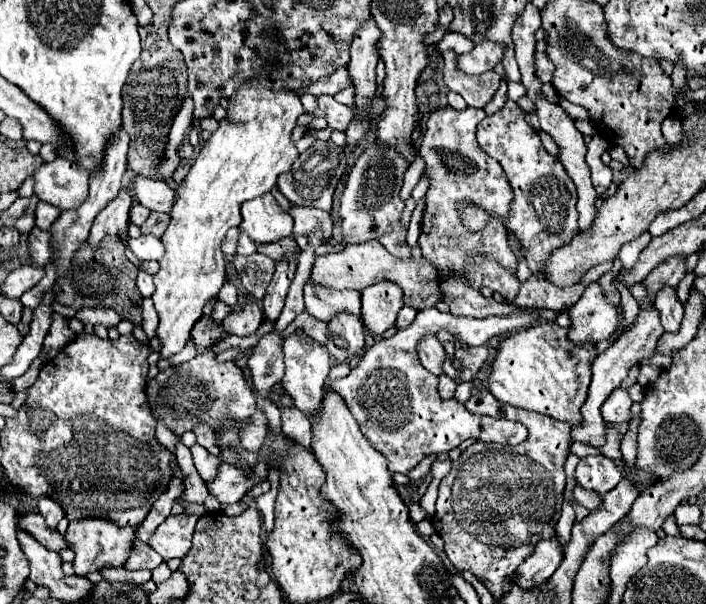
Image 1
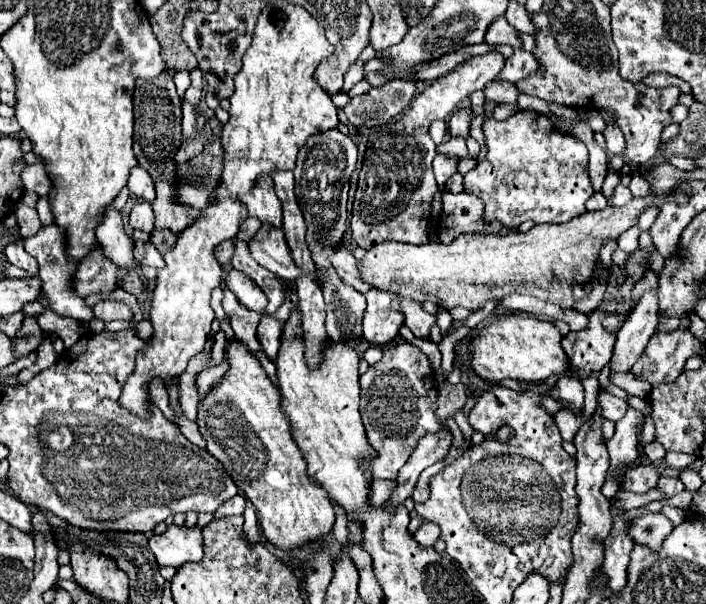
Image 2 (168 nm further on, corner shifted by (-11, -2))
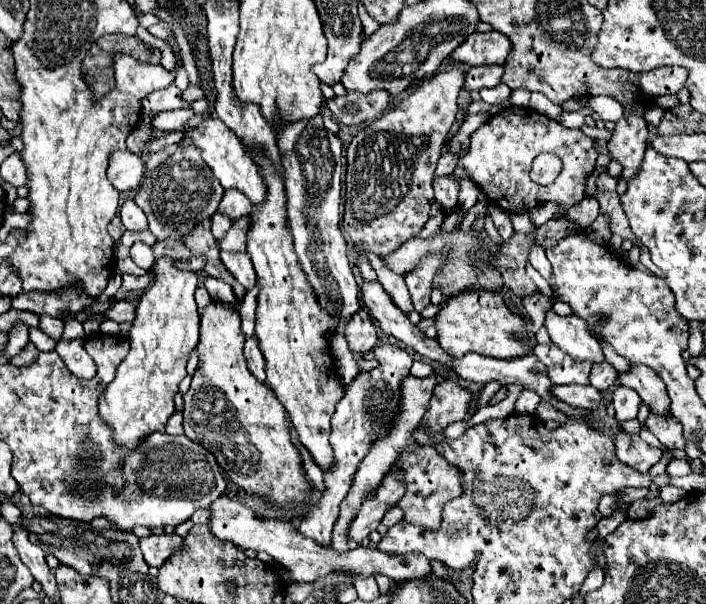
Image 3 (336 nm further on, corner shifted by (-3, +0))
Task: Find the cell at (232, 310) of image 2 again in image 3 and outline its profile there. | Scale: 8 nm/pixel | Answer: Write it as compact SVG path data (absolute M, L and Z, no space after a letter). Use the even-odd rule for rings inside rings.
M206 278L204 280L204 286L206 286L206 290L208 290L208 294L210 294L212 300L216 300L220 304L228 304L232 308L238 306L236 304L236 294L232 292L232 286L230 284L226 284L222 280L216 280L216 278Z

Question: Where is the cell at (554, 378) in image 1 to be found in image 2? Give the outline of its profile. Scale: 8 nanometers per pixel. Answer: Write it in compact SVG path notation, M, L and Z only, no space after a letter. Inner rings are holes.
M504 314L468 340L472 358L470 366L480 378L488 382L500 382L502 378L512 378L518 382L542 382L550 376L570 376L570 364L560 340L562 336L552 322Z

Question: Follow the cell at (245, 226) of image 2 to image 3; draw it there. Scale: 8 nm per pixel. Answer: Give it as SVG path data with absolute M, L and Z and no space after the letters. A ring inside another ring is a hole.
M226 190L224 198L218 206L218 212L224 212L224 216L228 216L232 222L236 222L238 218L252 214L252 202L238 190Z

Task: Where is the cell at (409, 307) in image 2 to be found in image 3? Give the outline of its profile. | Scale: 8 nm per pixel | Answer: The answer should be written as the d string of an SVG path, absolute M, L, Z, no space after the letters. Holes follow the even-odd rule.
M358 252L358 254L368 256L372 268L374 268L376 274L378 274L380 284L384 286L384 290L388 292L388 296L392 298L392 302L394 302L404 314L410 314L414 308L412 308L412 300L410 300L410 296L408 296L408 288L406 288L406 284L404 284L404 278L398 276L398 274L394 274L392 270L388 270L388 268L382 264L380 256L376 256L376 254L366 254L366 252Z

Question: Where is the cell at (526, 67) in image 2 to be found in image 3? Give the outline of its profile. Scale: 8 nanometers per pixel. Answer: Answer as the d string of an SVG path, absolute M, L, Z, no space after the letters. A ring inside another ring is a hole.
M492 64L492 66L478 66L468 70L466 78L466 90L482 90L482 88L494 88L500 84L500 78L504 74L504 64Z

